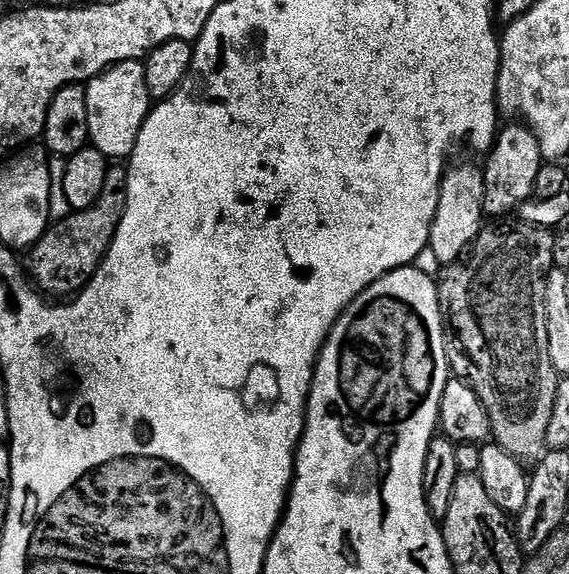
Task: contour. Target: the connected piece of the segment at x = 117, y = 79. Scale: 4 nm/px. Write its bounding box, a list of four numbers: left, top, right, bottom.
[85,61,151,160]

